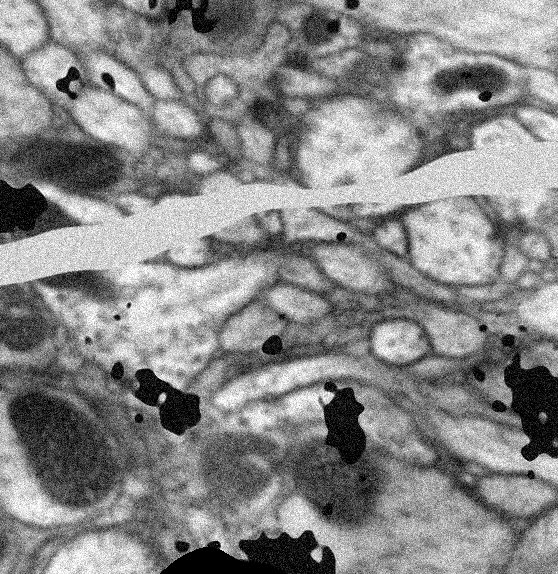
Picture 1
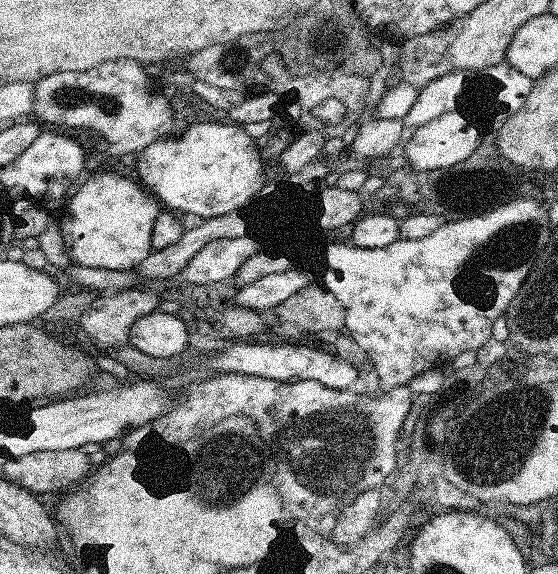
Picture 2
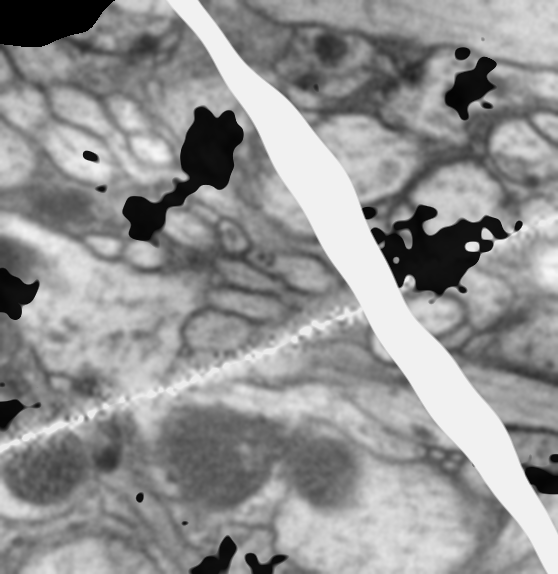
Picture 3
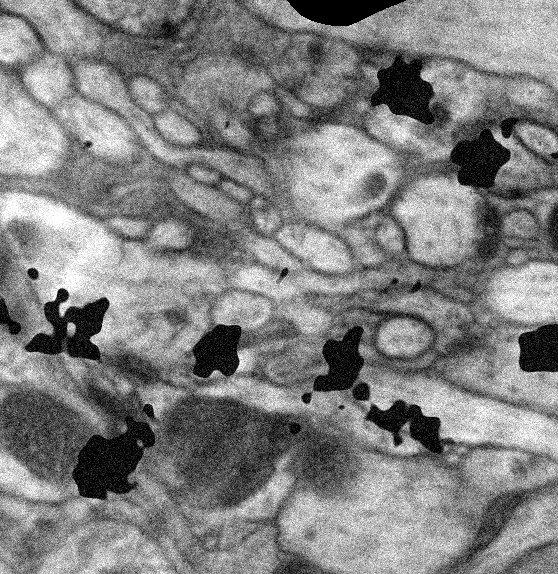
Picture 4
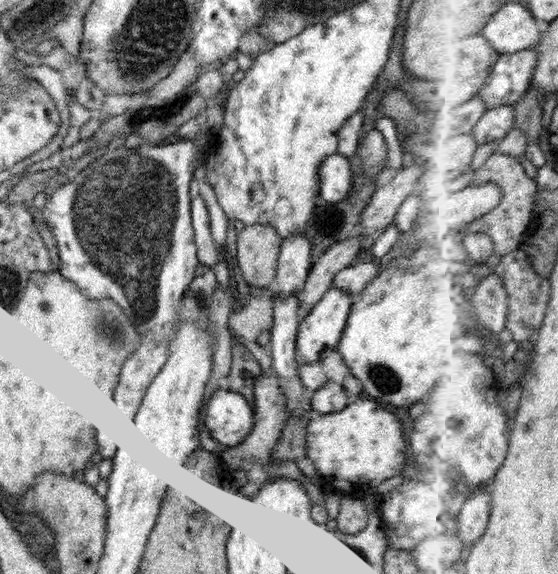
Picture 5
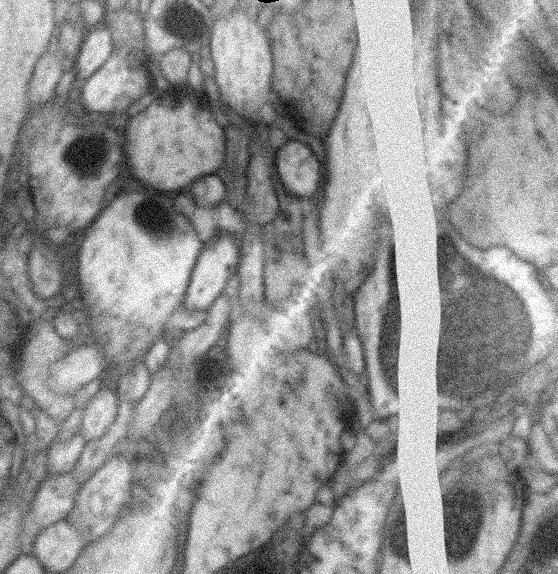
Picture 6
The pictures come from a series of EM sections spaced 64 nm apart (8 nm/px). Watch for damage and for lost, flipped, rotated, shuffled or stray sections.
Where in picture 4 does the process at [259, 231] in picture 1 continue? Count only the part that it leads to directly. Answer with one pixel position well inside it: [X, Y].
[208, 201]

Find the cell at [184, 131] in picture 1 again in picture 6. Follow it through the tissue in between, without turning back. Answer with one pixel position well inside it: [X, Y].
[97, 419]

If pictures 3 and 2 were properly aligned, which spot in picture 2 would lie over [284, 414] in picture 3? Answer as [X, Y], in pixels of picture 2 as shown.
[271, 410]

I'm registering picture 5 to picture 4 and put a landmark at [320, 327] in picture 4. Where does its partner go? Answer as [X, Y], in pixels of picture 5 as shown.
[240, 335]

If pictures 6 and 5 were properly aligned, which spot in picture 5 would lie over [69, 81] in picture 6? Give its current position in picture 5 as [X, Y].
[454, 500]

